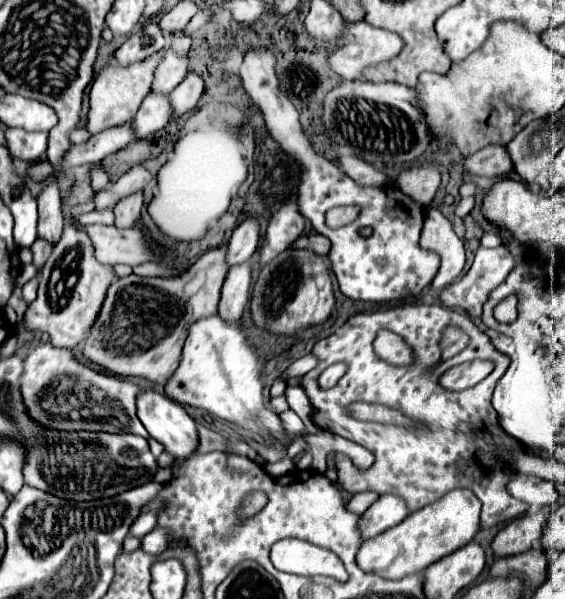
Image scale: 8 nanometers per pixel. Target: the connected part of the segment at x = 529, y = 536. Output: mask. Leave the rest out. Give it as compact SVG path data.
M530 515L514 519L492 539L494 557L510 557L530 551L542 537L544 521L530 521Z

